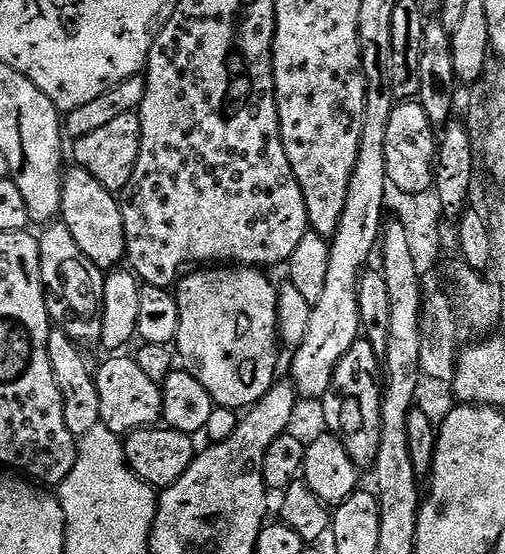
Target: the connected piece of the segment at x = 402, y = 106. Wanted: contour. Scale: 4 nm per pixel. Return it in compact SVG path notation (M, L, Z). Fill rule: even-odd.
M416 99L402 100L394 103L391 110L391 119L387 122L387 143L383 151L387 157L387 178L395 182L399 189L408 194L419 194L434 187L434 165L437 158L438 133L435 126L427 118L427 110Z

